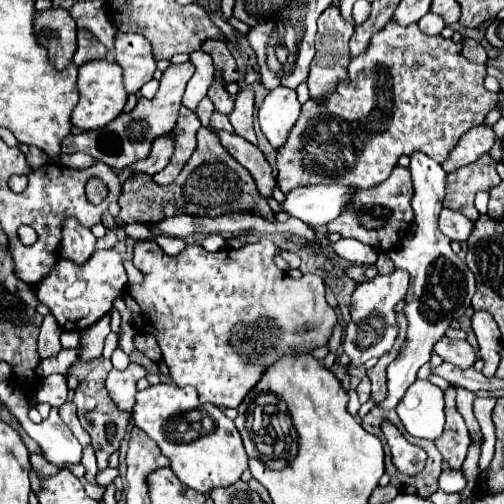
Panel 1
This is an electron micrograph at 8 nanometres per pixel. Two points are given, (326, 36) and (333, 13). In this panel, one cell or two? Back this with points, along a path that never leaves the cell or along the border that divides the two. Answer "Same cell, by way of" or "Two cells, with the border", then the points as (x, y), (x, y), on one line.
Same cell, by way of (330, 25)

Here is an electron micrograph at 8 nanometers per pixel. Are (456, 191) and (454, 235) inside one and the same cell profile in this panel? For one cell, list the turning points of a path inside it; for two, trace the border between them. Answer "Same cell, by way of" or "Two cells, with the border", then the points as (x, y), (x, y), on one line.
Two cells, with the border (442, 208), (450, 209), (451, 211), (461, 212), (461, 215), (464, 215), (467, 219), (473, 220), (474, 222)

